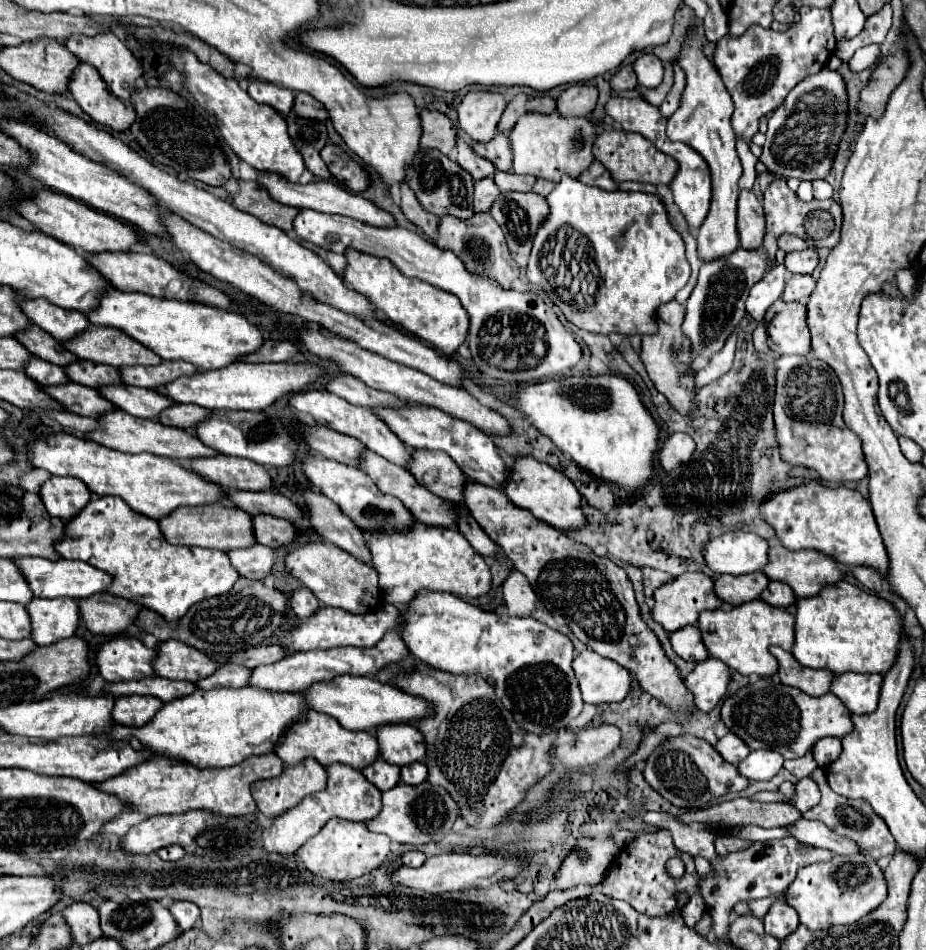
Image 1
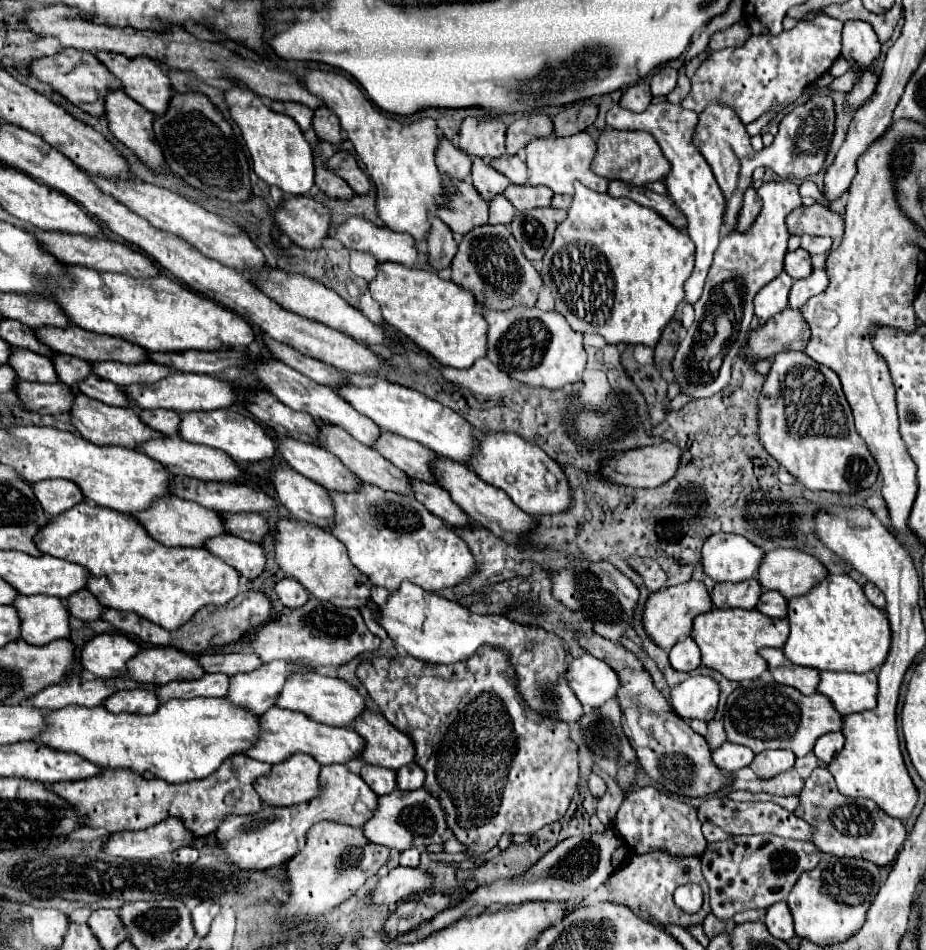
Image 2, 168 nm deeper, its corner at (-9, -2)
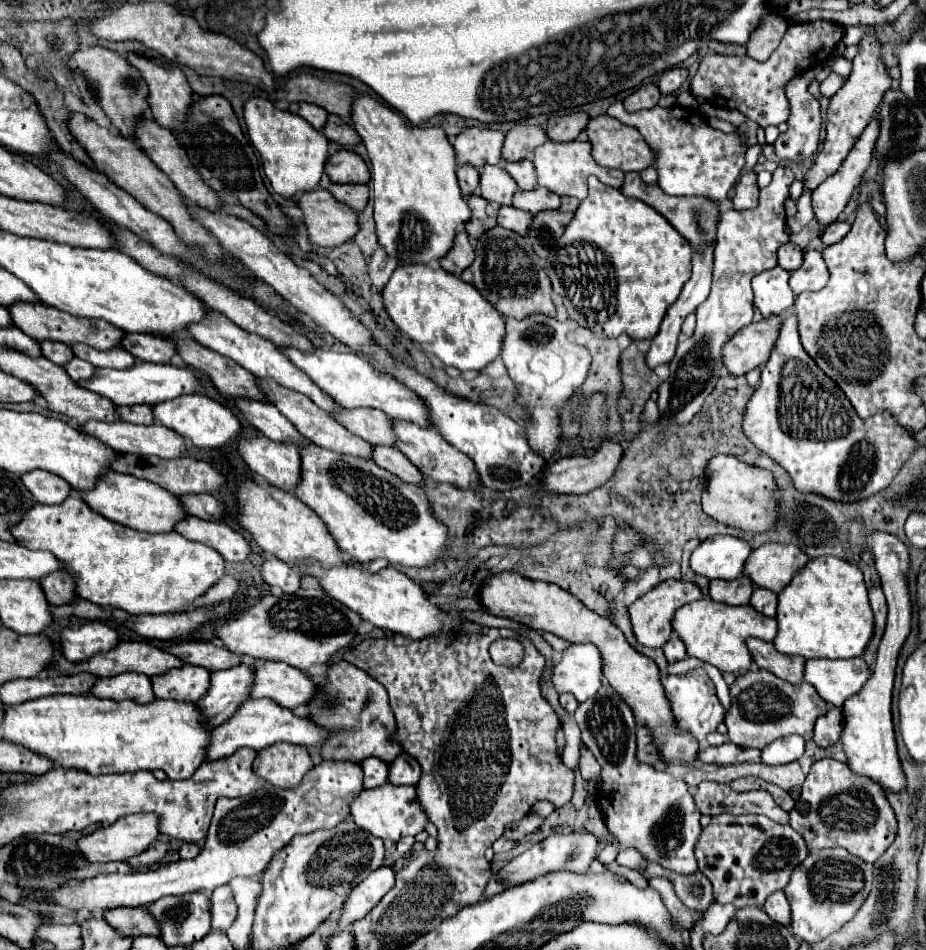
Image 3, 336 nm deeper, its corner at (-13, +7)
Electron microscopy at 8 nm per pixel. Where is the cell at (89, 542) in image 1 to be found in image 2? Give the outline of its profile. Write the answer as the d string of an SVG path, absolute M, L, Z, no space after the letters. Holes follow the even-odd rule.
M81 501L69 511L53 517L47 527L41 527L35 535L35 545L41 553L59 557L71 563L77 563L87 569L87 591L91 591L103 607L111 607L117 611L135 613L151 623L157 623L165 629L179 629L187 623L201 607L205 605L225 605L237 595L239 573L227 565L225 561L211 555L207 549L191 549L191 547L165 547L151 539L147 531L135 521L129 513L119 513L107 507L97 507L93 503Z

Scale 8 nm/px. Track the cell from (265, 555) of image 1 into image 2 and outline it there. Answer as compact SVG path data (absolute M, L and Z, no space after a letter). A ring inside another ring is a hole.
M217 535L205 541L205 549L215 553L215 557L223 559L227 565L235 567L247 579L255 579L265 565L263 547L251 541L243 541L233 535Z

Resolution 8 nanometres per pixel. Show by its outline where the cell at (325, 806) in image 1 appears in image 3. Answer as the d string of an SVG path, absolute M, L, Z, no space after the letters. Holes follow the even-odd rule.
M323 760L321 764L317 764L309 770L307 778L297 788L283 790L283 788L277 788L277 786L265 784L255 794L249 794L249 796L243 796L243 798L219 798L217 806L215 806L213 820L211 820L211 828L209 828L209 834L207 834L207 840L205 840L205 846L203 846L203 850L197 858L177 860L177 862L171 862L167 866L159 866L159 868L149 870L149 872L109 874L109 876L97 876L97 878L83 880L83 882L65 882L57 890L49 892L47 898L55 900L55 902L59 902L59 904L63 904L65 908L71 908L71 910L81 910L83 906L87 906L89 910L93 910L93 908L109 910L109 908L117 908L117 906L135 908L135 906L151 904L151 902L155 902L163 896L169 896L169 894L197 892L201 888L215 890L215 888L227 884L235 876L257 876L267 868L271 858L279 850L283 850L283 846L287 846L287 842L293 840L293 836L309 834L309 832L321 830L321 828L335 828L339 822L349 818L351 816L351 802L361 792L363 792L363 770L361 770L359 764Z

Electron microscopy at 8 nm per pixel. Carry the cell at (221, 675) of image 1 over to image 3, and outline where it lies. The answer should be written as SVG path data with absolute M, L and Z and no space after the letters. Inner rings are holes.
M185 664L179 670L169 670L169 674L161 674L151 678L155 698L173 698L173 700L191 700L197 702L207 694L211 686L211 672L203 666Z

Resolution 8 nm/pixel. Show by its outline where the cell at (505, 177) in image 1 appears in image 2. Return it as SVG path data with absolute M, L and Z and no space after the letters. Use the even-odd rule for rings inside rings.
M509 185L503 193L507 201L517 211L527 211L531 207L549 207L553 191L547 187L531 187L531 185Z

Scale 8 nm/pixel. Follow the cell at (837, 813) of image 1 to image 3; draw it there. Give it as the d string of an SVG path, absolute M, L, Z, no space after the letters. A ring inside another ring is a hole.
M821 758L811 766L797 806L789 812L789 824L805 838L809 850L841 846L873 864L897 836L897 818L883 788L869 778L851 774L847 764L833 758Z

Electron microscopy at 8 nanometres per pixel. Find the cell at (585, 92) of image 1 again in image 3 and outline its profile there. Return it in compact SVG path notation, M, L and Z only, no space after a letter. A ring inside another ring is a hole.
M577 110L563 116L553 116L547 122L547 136L555 142L569 142L579 136L579 132L587 126L589 114Z

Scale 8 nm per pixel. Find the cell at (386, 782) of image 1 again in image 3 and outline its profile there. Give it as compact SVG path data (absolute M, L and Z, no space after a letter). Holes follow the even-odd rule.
M365 758L361 762L361 768L365 772L365 788L383 786L389 780L389 764L379 758Z

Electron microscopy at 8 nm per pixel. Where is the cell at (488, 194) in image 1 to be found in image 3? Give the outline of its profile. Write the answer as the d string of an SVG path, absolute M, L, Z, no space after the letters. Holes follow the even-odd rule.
M501 206L497 222L499 226L507 230L515 230L517 234L527 234L527 226L531 224L531 214L525 210L519 210L515 206Z

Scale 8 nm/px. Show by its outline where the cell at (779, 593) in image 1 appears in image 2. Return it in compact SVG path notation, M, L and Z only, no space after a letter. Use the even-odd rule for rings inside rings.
M763 591L755 609L759 609L767 617L783 619L787 615L787 599L783 599L783 595L779 595L777 591Z

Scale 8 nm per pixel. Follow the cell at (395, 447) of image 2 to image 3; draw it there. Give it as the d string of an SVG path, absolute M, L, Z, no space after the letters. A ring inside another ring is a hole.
M343 410L343 414L335 414L335 420L373 446L395 446L397 436L393 430L393 422L391 422L391 418L387 418L387 414L383 414L379 410Z

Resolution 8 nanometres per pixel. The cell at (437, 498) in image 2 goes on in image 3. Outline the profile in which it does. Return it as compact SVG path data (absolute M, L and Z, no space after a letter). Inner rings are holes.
M373 448L373 460L375 464L379 464L381 468L385 468L391 474L397 474L399 478L403 478L403 482L411 482L415 486L425 488L425 476L419 472L419 468L409 462L409 458L405 454L401 454L397 448Z

